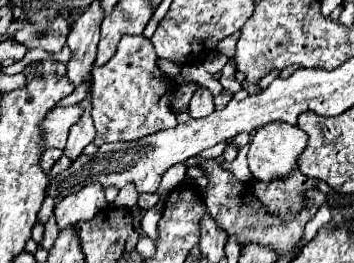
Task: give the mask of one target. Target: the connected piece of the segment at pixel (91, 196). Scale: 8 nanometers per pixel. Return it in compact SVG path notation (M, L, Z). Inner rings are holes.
M89 184L81 188L77 194L65 196L55 206L55 220L57 220L59 230L63 230L79 222L89 222L103 208L107 208L103 188L97 188L97 184Z

